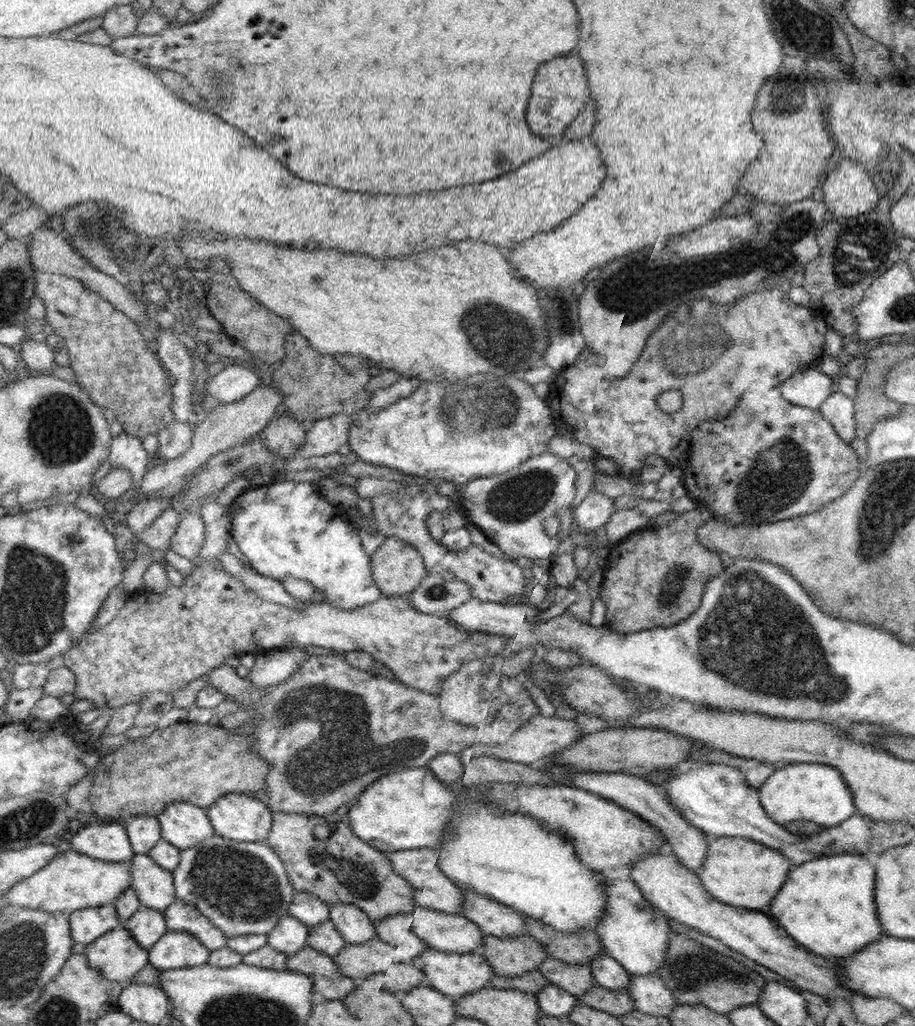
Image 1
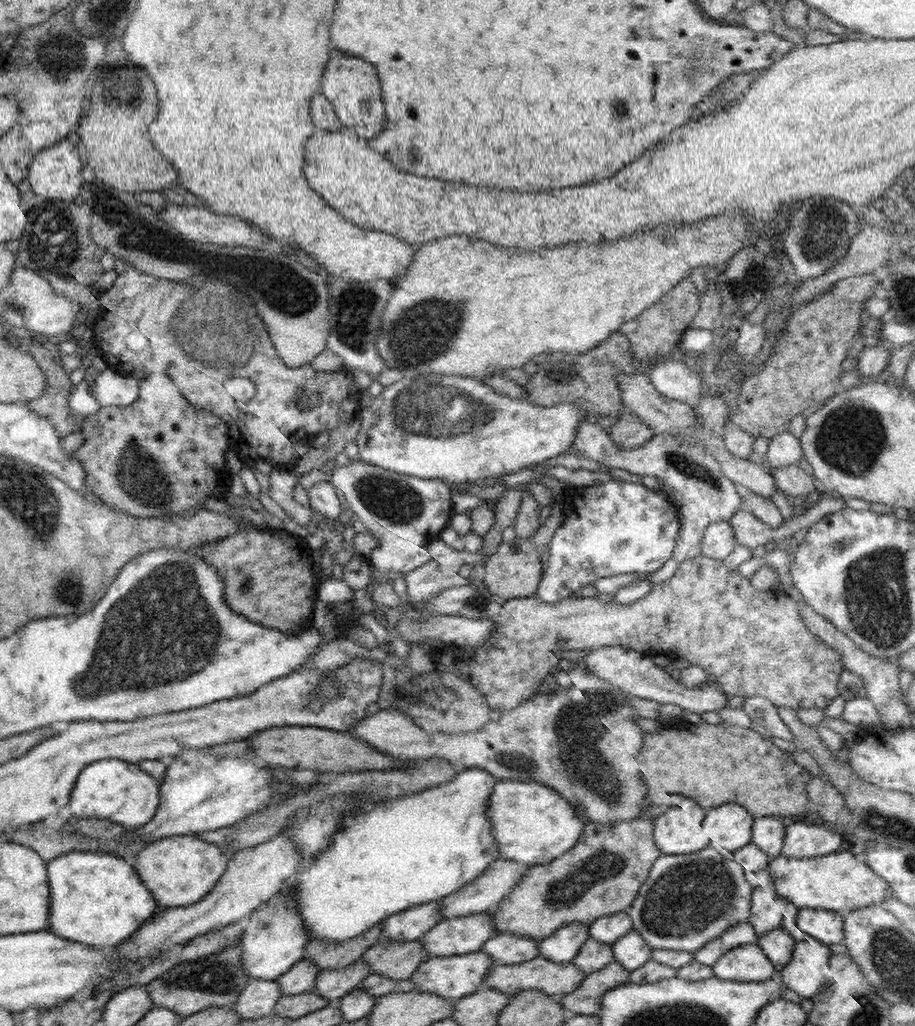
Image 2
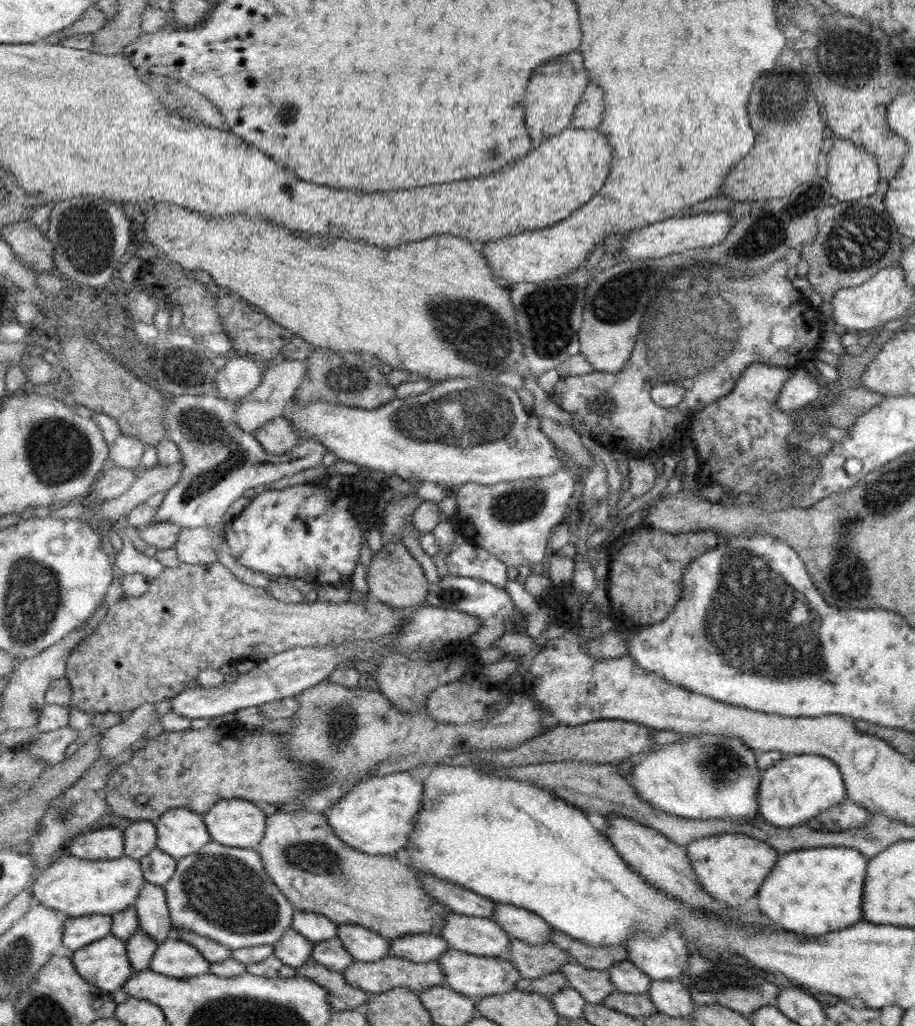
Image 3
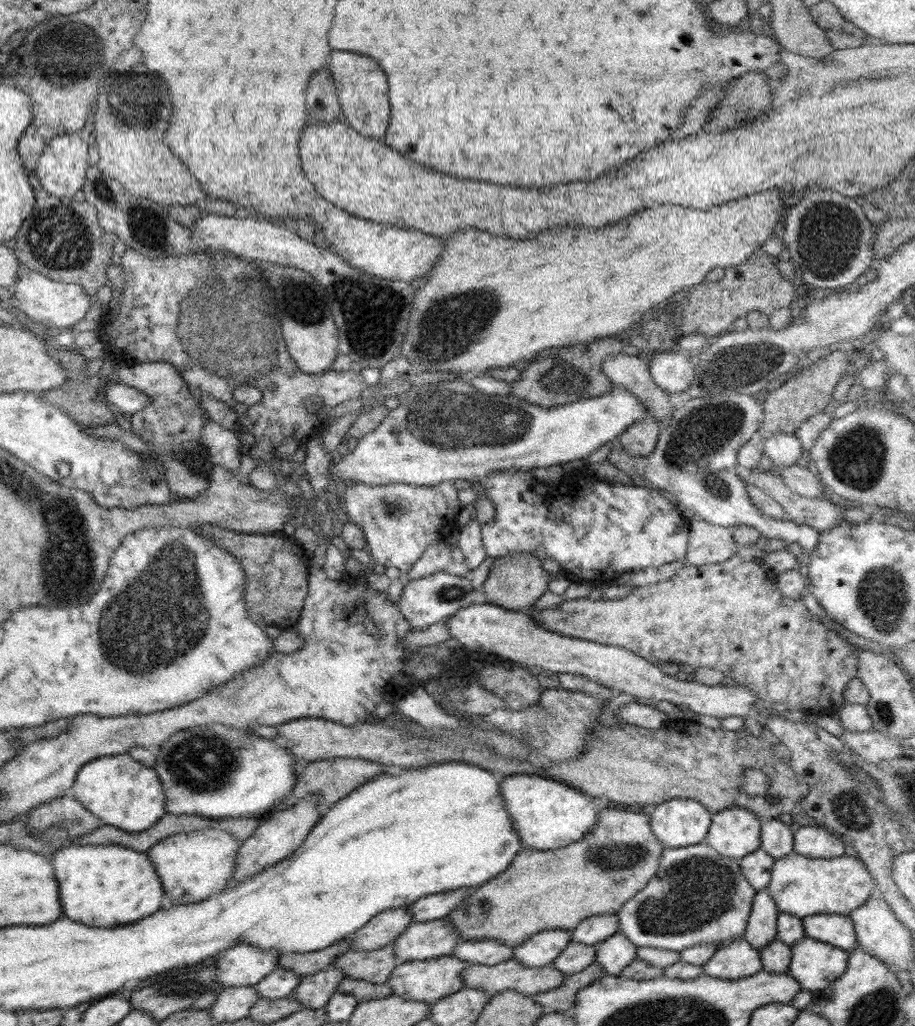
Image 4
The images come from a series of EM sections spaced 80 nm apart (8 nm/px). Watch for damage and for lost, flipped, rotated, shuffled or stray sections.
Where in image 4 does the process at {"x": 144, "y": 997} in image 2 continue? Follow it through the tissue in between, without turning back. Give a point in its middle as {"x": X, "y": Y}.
{"x": 110, "y": 1010}

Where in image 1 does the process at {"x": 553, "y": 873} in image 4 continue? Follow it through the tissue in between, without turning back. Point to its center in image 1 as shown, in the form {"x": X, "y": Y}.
{"x": 321, "y": 856}

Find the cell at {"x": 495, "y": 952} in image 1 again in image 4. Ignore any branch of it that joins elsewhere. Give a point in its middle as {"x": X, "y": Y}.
{"x": 375, "y": 966}

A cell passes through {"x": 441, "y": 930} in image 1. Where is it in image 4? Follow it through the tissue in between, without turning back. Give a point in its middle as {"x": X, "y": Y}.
{"x": 423, "y": 940}

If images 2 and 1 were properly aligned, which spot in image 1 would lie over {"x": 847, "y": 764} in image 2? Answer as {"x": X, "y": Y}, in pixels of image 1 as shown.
{"x": 64, "y": 762}

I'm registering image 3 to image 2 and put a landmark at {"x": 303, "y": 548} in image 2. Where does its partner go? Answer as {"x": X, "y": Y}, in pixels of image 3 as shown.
{"x": 617, "y": 543}

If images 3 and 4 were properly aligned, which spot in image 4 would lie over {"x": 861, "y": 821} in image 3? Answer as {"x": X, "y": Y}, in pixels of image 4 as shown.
{"x": 53, "y": 821}

